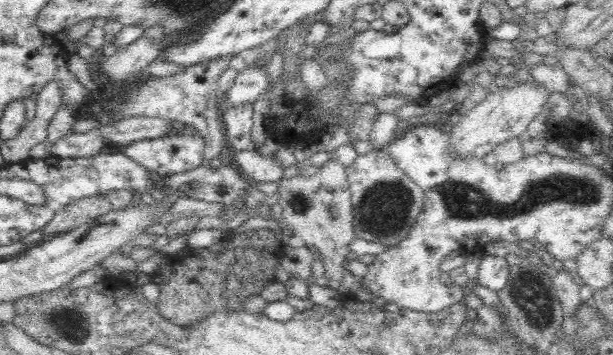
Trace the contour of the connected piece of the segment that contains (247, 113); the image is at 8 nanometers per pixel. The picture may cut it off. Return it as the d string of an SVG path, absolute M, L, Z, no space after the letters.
M245 103L241 107L229 107L229 109L222 110L221 122L231 152L244 152L253 149L252 117L252 103Z

